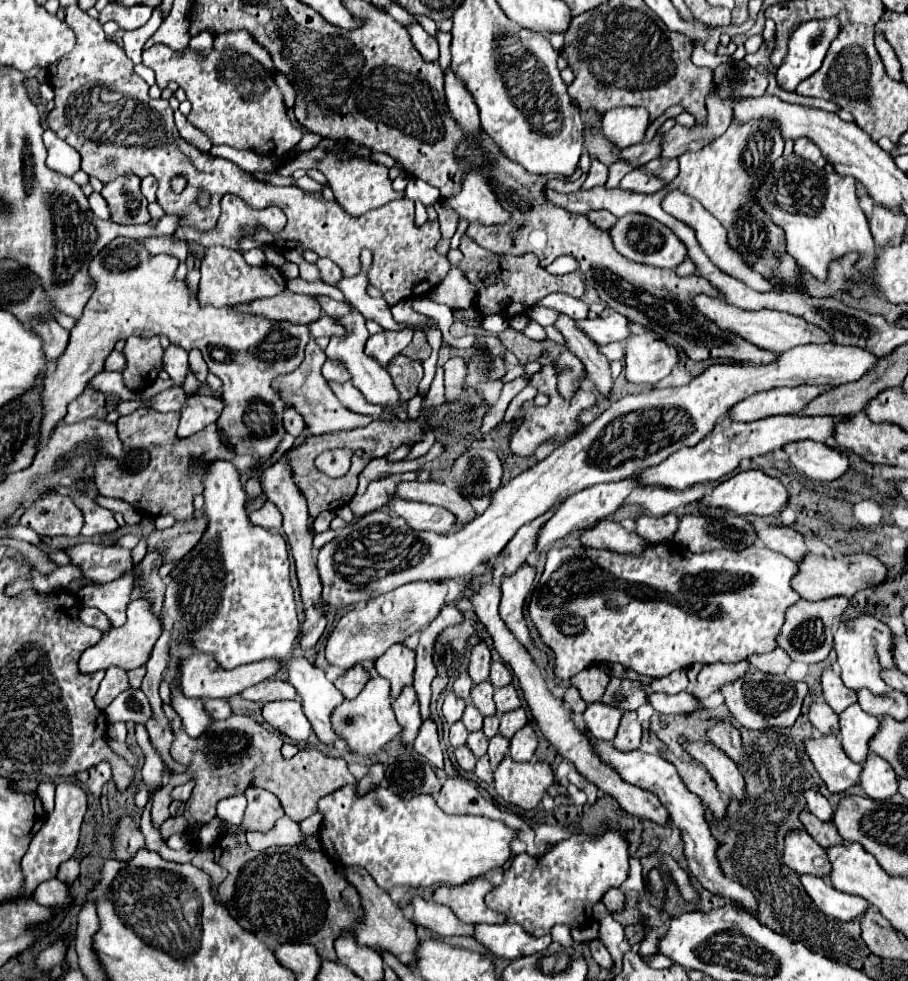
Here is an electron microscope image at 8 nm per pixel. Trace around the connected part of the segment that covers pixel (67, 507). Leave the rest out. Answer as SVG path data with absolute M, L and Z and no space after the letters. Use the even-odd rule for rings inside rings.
M46 493L26 510L20 523L42 537L76 537L80 535L80 529L84 525L84 515L70 497Z

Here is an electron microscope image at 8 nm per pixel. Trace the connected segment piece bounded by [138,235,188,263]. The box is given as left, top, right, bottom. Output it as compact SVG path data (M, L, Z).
M162 235L162 237L148 237L148 239L138 239L140 243L144 243L144 247L148 247L148 251L152 251L152 255L172 255L176 257L180 263L186 261L188 255L188 245L186 241L174 237L174 235Z

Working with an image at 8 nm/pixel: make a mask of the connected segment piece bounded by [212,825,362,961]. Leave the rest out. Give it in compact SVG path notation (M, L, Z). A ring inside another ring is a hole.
M238 827L238 831L222 833L220 839L214 841L212 851L216 855L216 863L228 871L228 877L218 887L220 901L228 909L228 913L238 921L240 927L254 933L266 945L276 947L280 943L310 943L316 947L322 959L336 961L334 939L342 931L352 931L354 923L358 923L362 915L358 891L344 879L342 873L336 871L336 865L322 851L304 851L298 847L272 847L266 851L252 851L246 845L246 827Z

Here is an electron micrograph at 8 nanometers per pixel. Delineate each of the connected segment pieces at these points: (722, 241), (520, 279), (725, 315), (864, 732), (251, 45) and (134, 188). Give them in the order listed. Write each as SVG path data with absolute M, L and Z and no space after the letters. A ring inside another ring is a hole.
M674 189L674 191L670 191L670 193L664 197L662 209L664 209L666 213L670 213L672 217L676 217L678 221L682 221L684 225L688 225L690 229L696 231L698 245L702 247L702 251L710 257L710 261L712 261L720 271L724 271L726 275L730 275L730 277L734 277L734 279L740 279L742 283L746 283L748 287L752 287L752 289L756 289L756 291L778 291L778 285L776 285L776 283L772 283L770 279L766 279L766 277L762 277L760 273L756 273L756 271L746 263L746 259L744 259L736 249L732 249L732 247L728 245L728 233L726 233L726 229L722 227L722 223L720 223L712 213L708 213L696 199L692 199L692 197L688 197L688 195L684 195L684 193L680 193L680 191Z
M468 235L462 237L460 251L464 257L458 263L458 269L476 287L476 311L480 315L480 319L466 319L464 321L470 327L482 327L482 319L488 315L502 315L506 319L512 319L516 315L524 315L530 307L534 307L540 299L544 299L546 295L550 295L554 291L568 293L578 299L586 293L584 277L580 271L572 271L568 275L554 277L538 265L538 257L534 253L526 253L520 257L496 255L484 247L480 247L478 243L474 243Z
M696 295L694 305L702 315L712 319L720 329L732 331L732 333L740 335L742 339L746 339L758 347L764 347L768 351L782 353L792 347L808 345L808 343L834 343L834 339L824 329L814 327L812 323L806 323L802 317L796 317L792 313L782 313L782 311L772 311L772 309L746 311L746 309L738 309L718 297L708 297L708 295Z
M858 703L840 713L840 741L844 753L852 761L864 763L868 755L868 739L876 733L876 727L880 727L880 719L864 713Z
M238 29L238 31L226 31L226 33L220 33L214 37L214 47L220 49L220 47L236 47L236 51L244 51L248 55L252 55L254 59L258 59L260 63L264 63L264 67L268 67L268 71L274 69L274 63L272 63L272 57L268 53L266 47L262 47L246 29Z
M124 173L114 181L106 183L102 197L108 203L114 223L120 225L140 225L148 223L148 201L140 193L140 177L134 173Z

